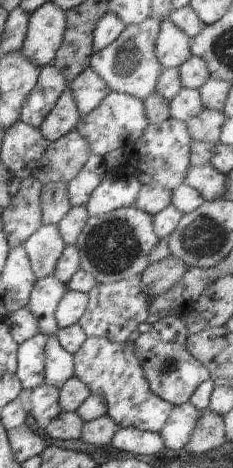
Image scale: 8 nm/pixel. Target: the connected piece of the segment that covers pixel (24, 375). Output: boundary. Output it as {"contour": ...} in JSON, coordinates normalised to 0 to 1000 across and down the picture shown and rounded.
{"contour":[[[163,712],[146,722],[82,735],[69,799],[99,829],[133,833],[189,818],[197,731],[206,722]]]}

